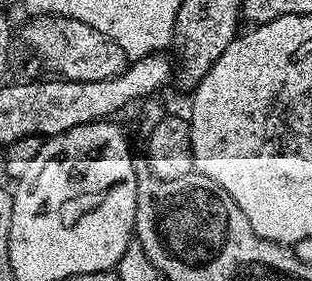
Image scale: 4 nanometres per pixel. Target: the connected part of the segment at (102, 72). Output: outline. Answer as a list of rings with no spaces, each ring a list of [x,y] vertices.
[[[35,16],[27,19],[22,28],[22,40],[34,51],[34,56],[42,60],[47,73],[64,80],[80,82],[100,82],[119,74],[126,69],[128,58],[112,38],[92,30],[84,22],[70,16]]]

